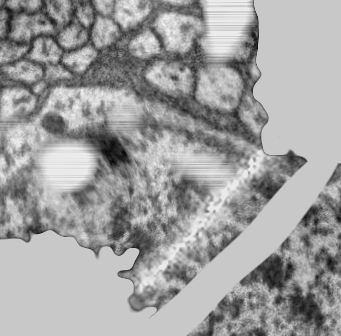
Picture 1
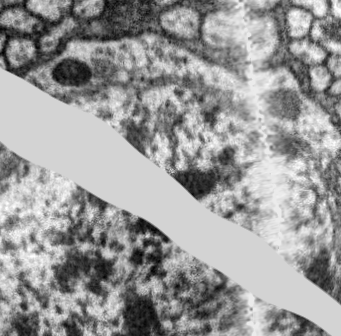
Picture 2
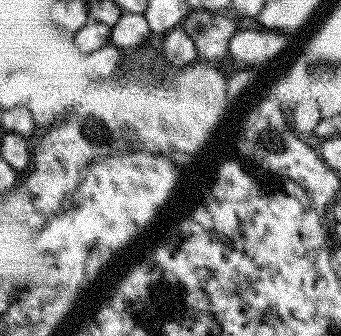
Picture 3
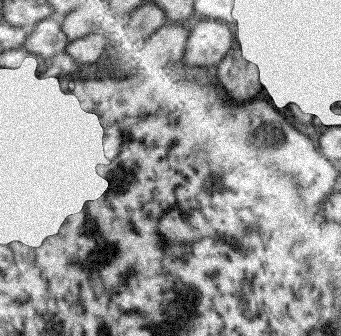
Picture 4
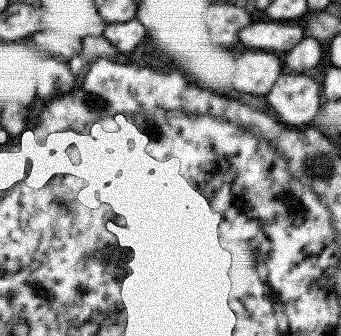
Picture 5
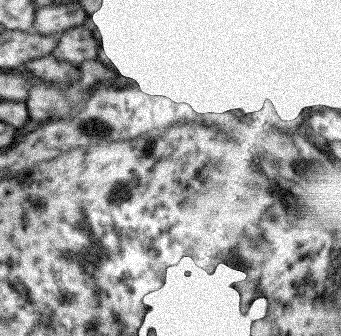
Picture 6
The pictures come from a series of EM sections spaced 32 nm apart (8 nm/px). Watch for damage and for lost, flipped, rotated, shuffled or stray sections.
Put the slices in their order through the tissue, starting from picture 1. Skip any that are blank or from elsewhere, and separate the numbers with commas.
1, 5, 6, 4, 3, 2

